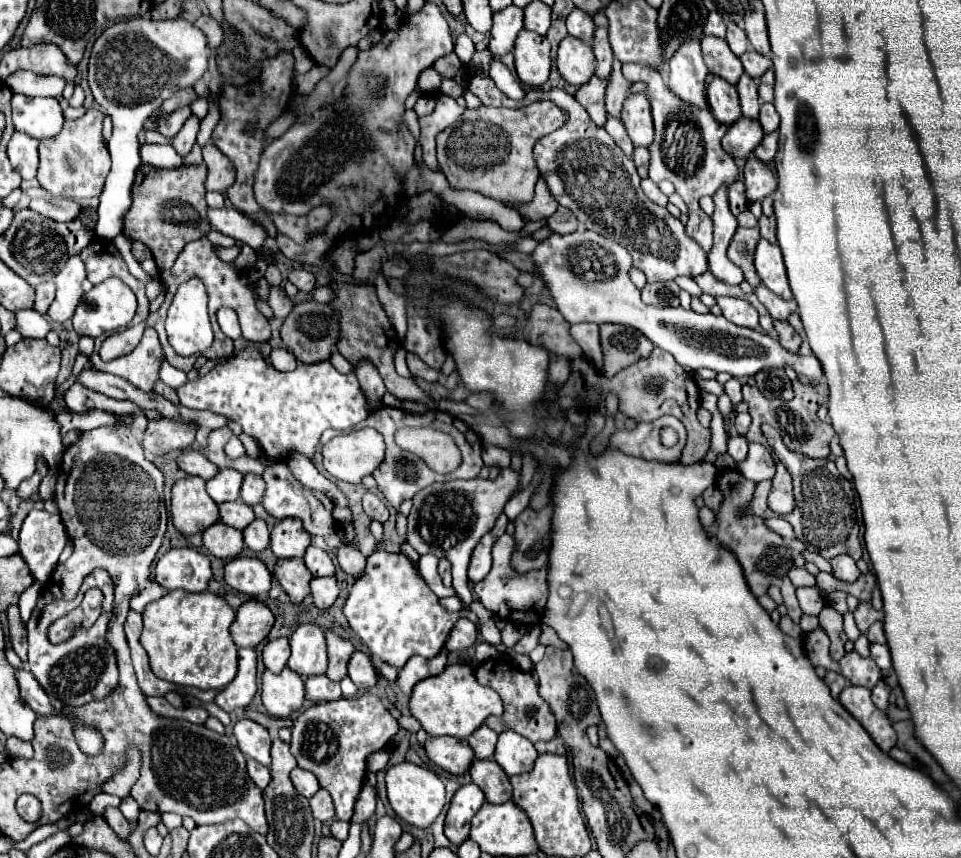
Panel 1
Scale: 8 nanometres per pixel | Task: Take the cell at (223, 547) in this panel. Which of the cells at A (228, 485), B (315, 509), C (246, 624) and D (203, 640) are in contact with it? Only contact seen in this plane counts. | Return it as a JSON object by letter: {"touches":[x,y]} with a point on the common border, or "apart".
{"A":"apart","B":"apart","C":"apart","D":"apart"}

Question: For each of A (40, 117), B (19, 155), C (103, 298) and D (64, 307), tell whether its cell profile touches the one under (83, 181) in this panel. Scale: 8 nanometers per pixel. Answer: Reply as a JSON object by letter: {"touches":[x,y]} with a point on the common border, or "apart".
{"A":{"touches":[56,134]},"B":{"touches":[38,158]},"C":"apart","D":"apart"}

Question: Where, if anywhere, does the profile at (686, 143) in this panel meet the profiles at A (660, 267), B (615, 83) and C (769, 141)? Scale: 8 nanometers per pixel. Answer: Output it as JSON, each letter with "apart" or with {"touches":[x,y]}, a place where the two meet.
{"A":{"touches":[694,240]},"B":{"touches":[624,76]},"C":"apart"}

